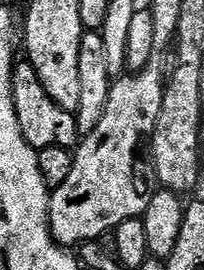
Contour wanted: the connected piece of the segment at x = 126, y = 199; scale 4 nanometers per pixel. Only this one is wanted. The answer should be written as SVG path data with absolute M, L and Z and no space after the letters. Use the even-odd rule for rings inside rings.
M155 61L143 71L124 74L112 82L101 121L74 148L72 169L65 183L50 192L47 219L60 248L75 249L81 243L102 240L106 231L114 232L121 221L140 218L147 210L149 195L139 188L135 154L139 142L151 136L157 125L164 86L165 71Z

